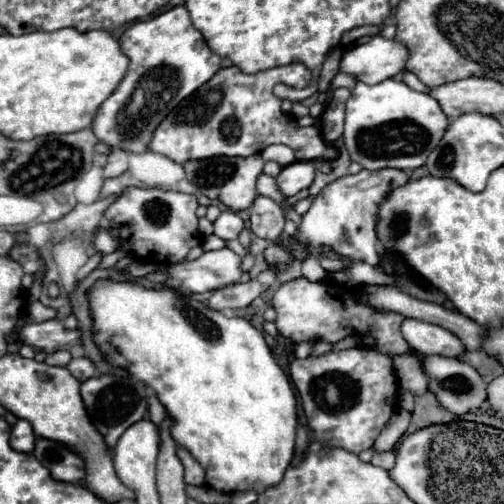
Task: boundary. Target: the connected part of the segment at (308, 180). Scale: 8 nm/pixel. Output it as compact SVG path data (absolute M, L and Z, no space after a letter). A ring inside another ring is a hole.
M296 161L296 163L282 167L280 175L276 177L276 183L278 183L282 195L290 197L302 189L308 189L314 181L314 175L316 175L316 169L314 169L312 161Z

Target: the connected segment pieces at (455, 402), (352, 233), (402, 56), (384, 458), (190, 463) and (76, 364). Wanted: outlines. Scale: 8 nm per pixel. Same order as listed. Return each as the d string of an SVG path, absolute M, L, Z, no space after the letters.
M438 355L422 357L422 365L424 365L426 375L430 377L428 389L438 397L438 401L442 403L444 409L448 409L456 415L462 415L462 413L468 413L470 409L478 409L486 401L486 383L472 365L468 365L460 359L438 357Z
M362 169L356 175L336 179L314 199L310 211L302 217L302 225L294 235L296 241L306 247L330 245L332 251L340 257L348 257L352 261L364 261L376 267L380 263L380 255L376 249L378 205L384 201L384 197L390 195L392 189L404 183L408 183L408 177L400 169L380 169L380 171Z
M382 35L372 37L368 43L358 45L342 55L340 71L364 81L368 85L390 79L406 69L410 53L406 45Z
M380 451L380 453L374 453L372 455L372 465L376 467L382 467L382 469L392 469L394 467L394 453L392 451Z
M178 447L176 449L176 455L180 457L180 463L184 465L184 481L188 485L204 485L204 469L200 467L200 463L184 449L184 447Z
M76 357L76 359L72 359L72 361L66 365L66 369L68 369L78 381L86 381L86 379L90 379L90 377L96 375L96 369L94 369L92 361L86 359L86 357Z

